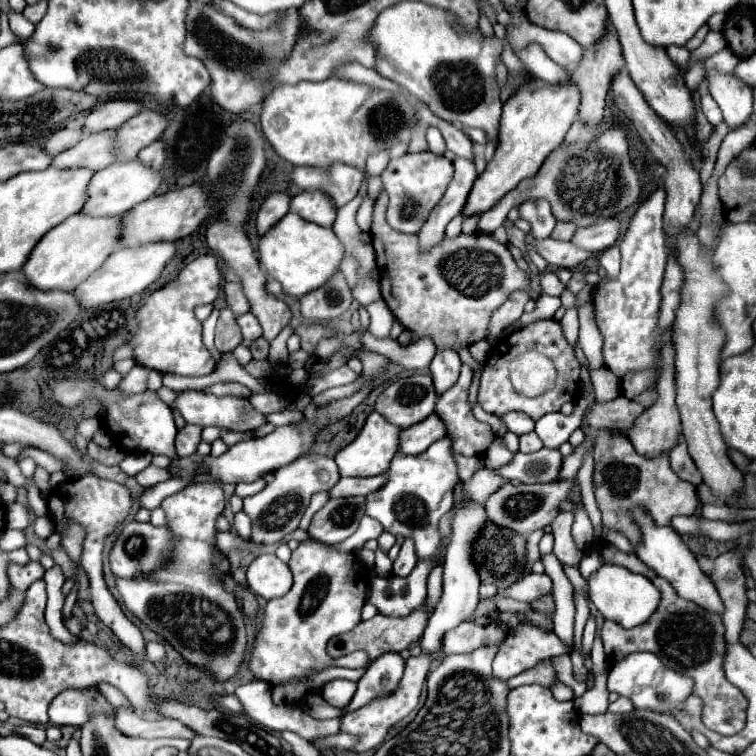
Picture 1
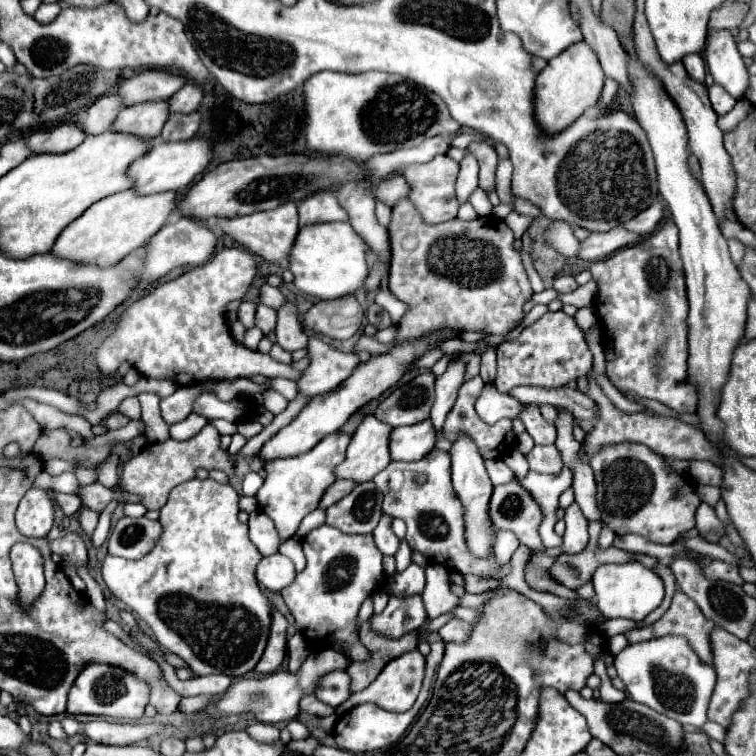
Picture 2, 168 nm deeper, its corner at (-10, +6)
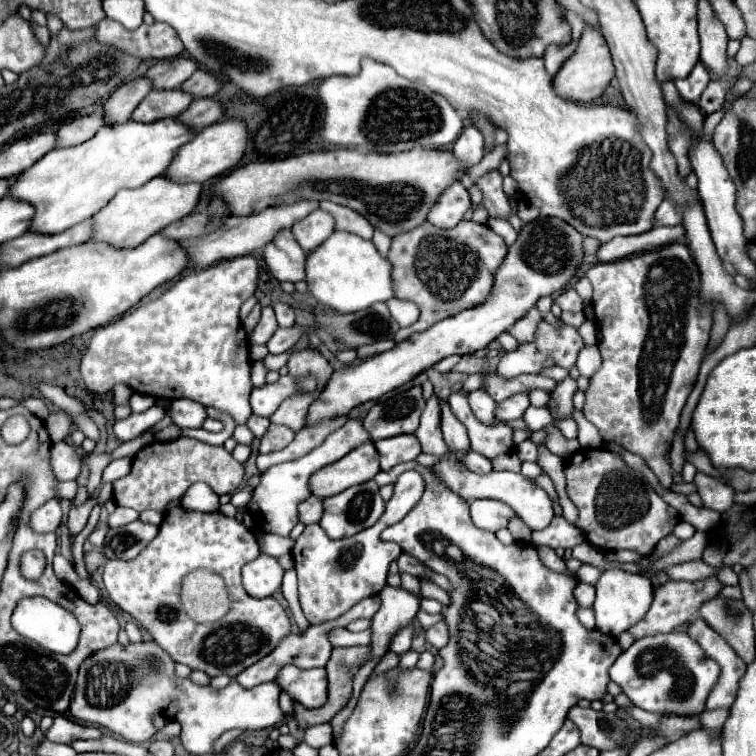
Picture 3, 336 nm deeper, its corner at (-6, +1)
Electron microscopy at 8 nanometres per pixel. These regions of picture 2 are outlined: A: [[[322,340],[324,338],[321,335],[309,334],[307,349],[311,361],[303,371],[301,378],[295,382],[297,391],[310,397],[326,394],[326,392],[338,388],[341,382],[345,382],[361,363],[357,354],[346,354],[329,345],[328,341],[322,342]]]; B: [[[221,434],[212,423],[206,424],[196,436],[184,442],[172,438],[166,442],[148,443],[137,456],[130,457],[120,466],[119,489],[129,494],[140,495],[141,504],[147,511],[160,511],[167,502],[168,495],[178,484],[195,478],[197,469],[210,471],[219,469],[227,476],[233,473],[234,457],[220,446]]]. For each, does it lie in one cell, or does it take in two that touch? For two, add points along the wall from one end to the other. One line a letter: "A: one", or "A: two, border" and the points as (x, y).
A: one
B: one

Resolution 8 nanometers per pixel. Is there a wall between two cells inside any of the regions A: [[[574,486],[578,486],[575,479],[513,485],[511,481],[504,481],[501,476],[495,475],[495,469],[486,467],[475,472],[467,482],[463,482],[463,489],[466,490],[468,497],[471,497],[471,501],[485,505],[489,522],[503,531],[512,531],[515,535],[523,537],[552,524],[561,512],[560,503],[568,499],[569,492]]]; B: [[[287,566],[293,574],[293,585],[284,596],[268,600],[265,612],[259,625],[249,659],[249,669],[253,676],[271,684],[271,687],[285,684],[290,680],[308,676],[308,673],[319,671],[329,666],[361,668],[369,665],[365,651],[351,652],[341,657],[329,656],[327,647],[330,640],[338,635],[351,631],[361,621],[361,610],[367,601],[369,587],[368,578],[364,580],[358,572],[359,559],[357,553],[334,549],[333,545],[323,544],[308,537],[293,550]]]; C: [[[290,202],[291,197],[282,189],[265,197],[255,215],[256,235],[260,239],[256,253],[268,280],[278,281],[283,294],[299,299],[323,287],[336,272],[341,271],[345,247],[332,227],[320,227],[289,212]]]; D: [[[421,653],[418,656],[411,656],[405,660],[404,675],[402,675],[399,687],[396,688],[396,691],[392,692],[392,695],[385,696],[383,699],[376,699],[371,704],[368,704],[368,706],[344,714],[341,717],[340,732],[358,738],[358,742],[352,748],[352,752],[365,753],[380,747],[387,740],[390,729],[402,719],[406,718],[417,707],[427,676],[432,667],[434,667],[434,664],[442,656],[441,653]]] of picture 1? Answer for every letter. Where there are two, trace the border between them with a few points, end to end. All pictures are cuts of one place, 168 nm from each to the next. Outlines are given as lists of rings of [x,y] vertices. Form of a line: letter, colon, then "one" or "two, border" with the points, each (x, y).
A: two, border (507, 483), (501, 484), (485, 500), (485, 504)
B: one
C: two, border (289, 213), (280, 219), (261, 239)
D: one

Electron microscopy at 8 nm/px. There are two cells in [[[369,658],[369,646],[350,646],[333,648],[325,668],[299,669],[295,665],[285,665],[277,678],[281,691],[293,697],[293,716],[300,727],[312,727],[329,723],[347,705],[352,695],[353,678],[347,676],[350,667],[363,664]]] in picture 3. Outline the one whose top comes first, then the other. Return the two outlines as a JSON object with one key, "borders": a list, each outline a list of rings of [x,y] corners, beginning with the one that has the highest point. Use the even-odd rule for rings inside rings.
{"borders":[[[[350,646],[333,648],[325,666],[328,688],[327,700],[322,707],[308,709],[301,703],[294,703],[293,716],[300,727],[312,727],[329,723],[347,705],[352,695],[353,678],[347,676],[350,667],[363,664],[369,658],[369,646]]],[[[288,664],[280,670],[275,680],[281,691],[308,709],[316,709],[326,703],[328,681],[325,668],[299,669]]]]}

